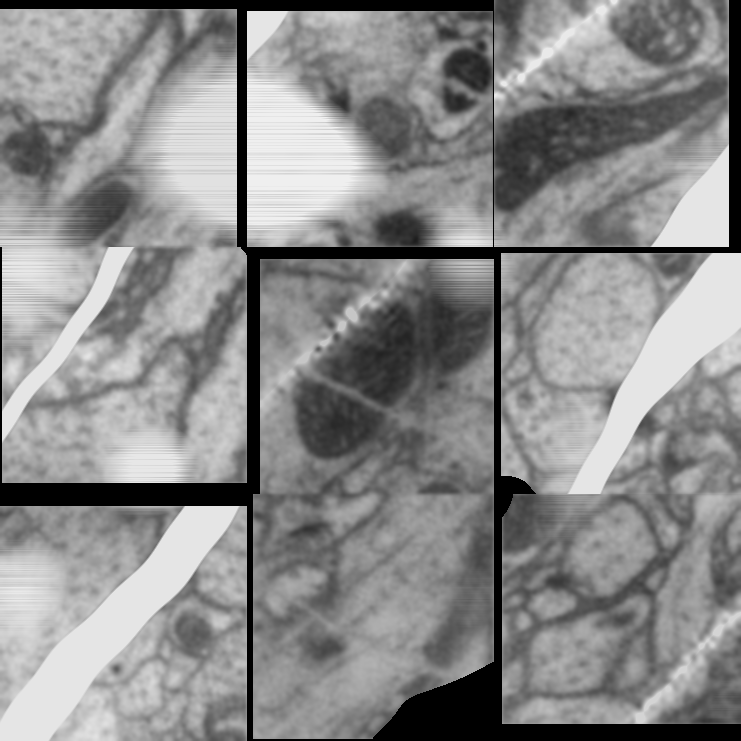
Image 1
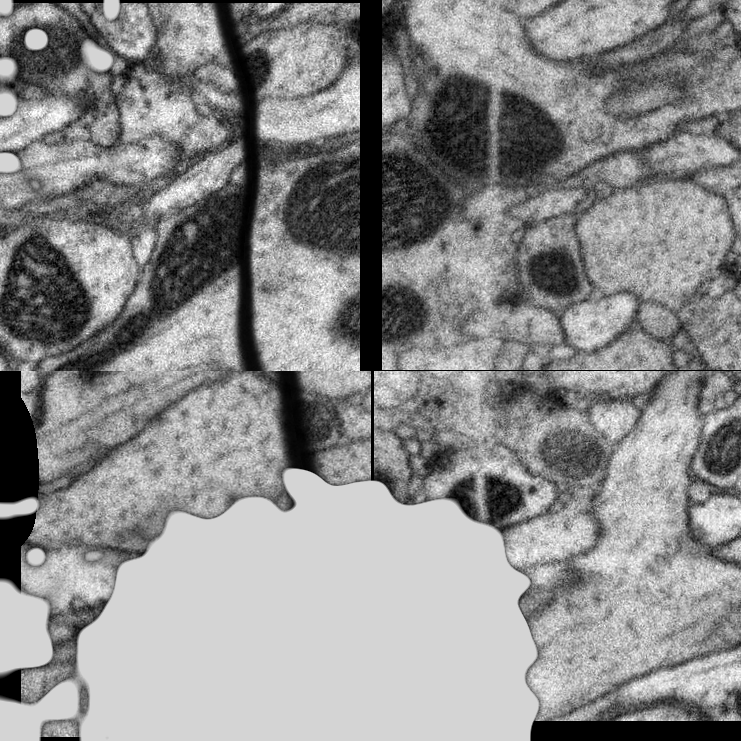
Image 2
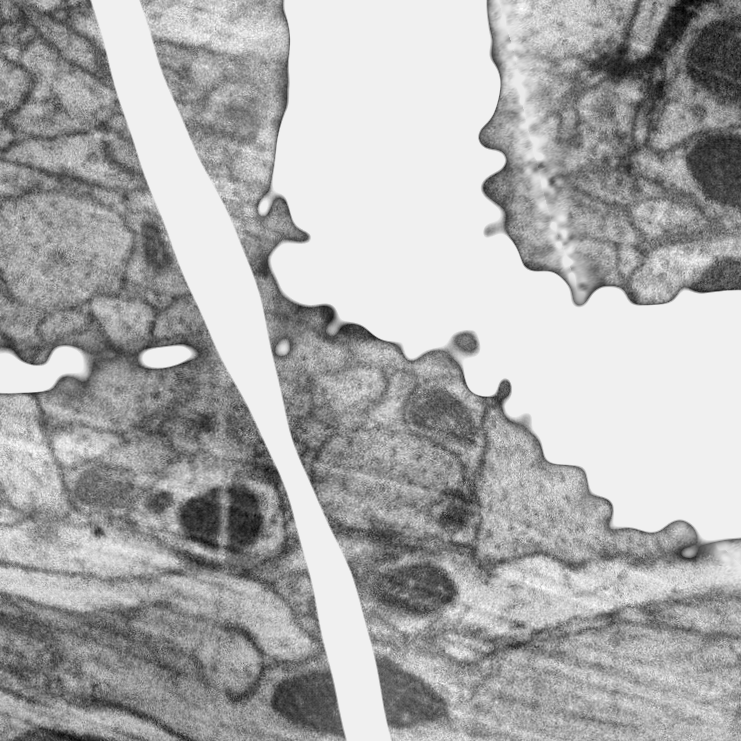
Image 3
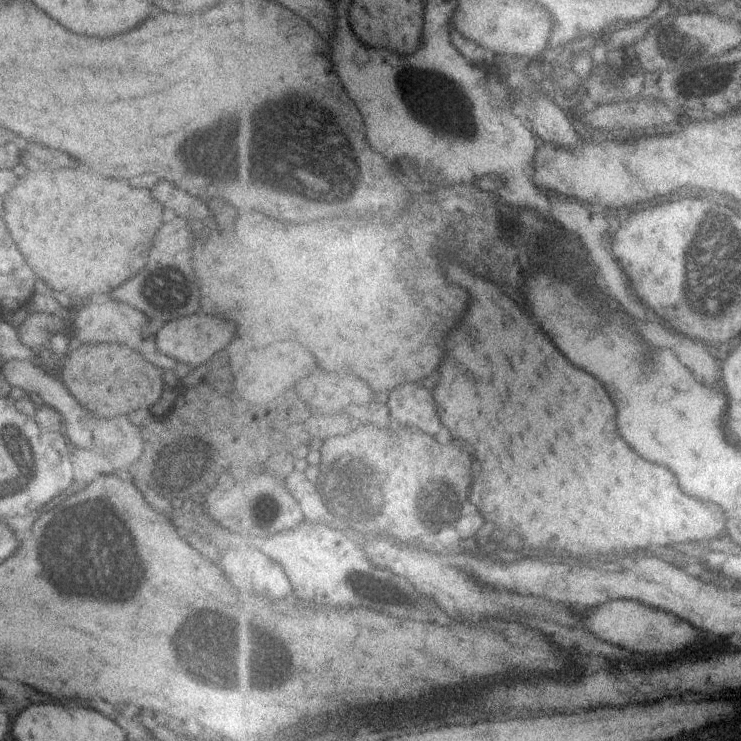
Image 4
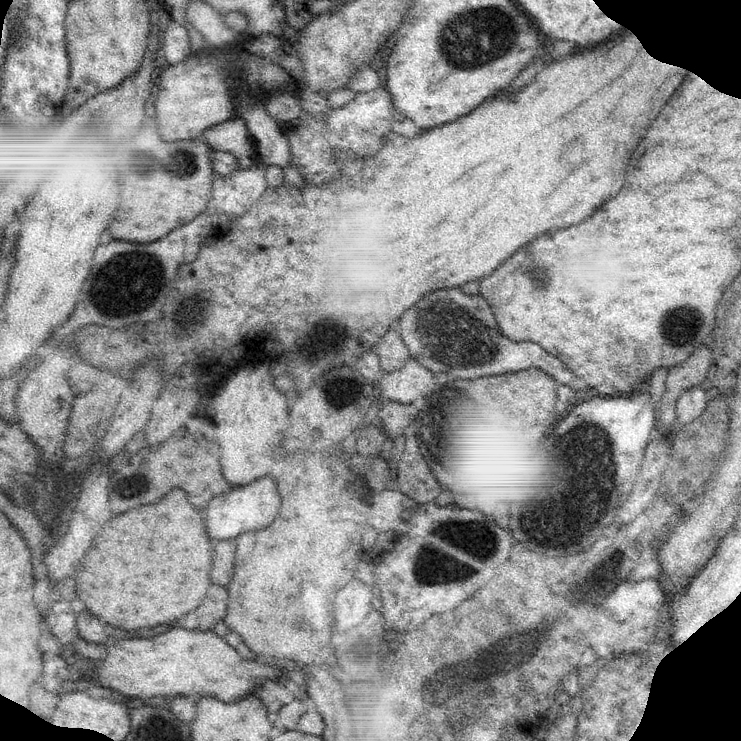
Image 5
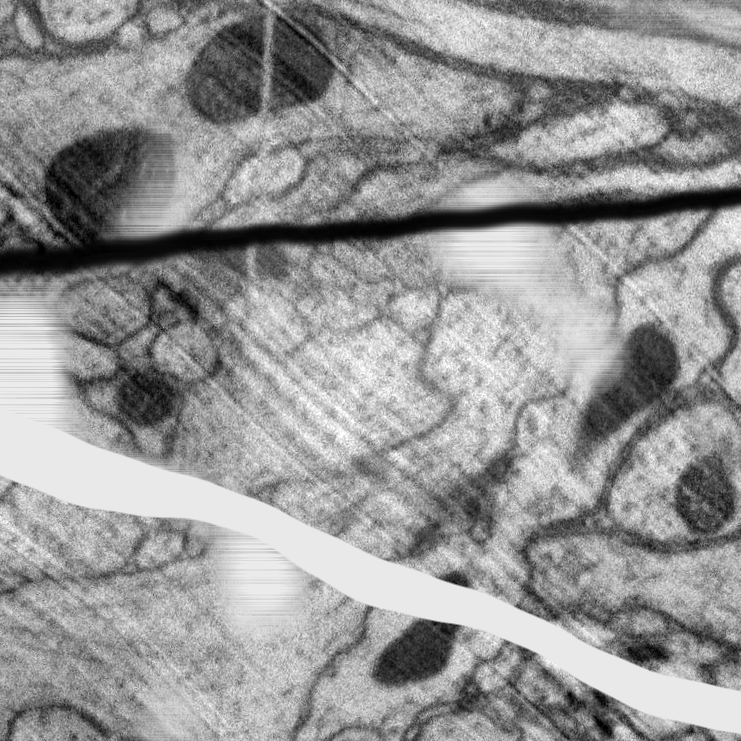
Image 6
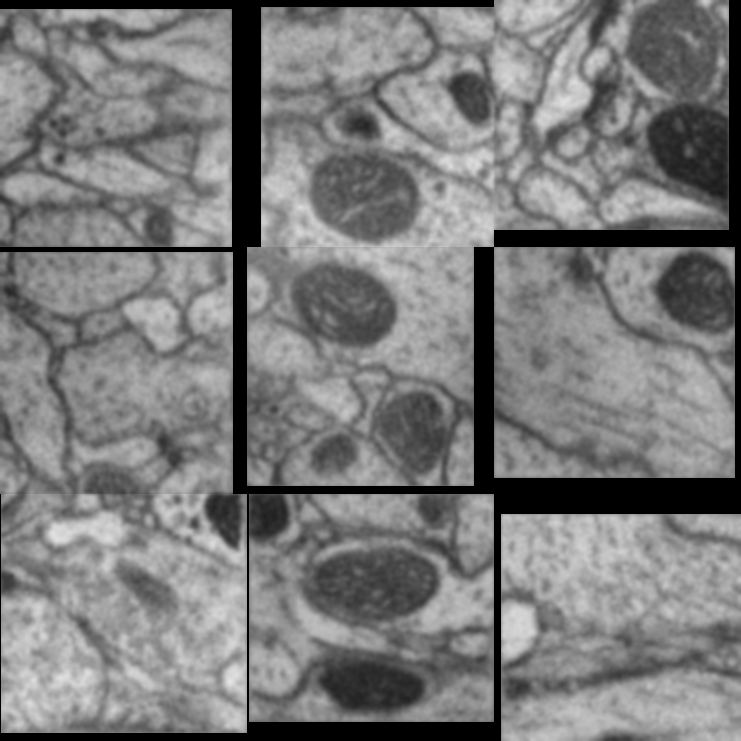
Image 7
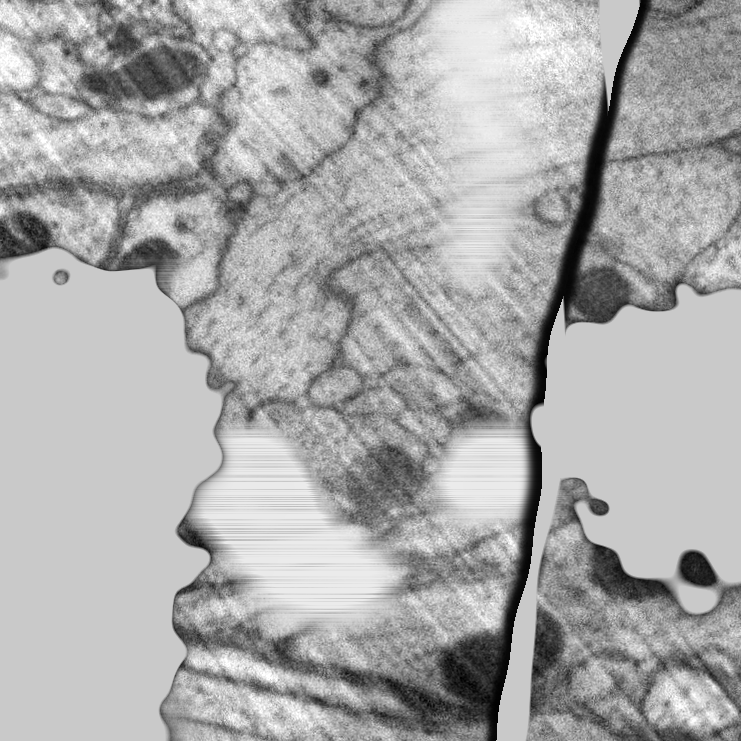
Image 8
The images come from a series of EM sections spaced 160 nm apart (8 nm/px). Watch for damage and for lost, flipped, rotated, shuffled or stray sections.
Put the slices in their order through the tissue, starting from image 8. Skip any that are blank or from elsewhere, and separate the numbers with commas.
8, 6, 4, 1, 2, 3, 7, 5

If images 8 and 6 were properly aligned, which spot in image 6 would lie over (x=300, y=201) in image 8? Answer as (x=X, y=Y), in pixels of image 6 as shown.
(x=432, y=512)

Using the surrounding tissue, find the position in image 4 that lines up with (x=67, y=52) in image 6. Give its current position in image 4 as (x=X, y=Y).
(x=45, y=681)

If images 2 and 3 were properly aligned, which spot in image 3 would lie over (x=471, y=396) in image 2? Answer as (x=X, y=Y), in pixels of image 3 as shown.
(x=230, y=412)

